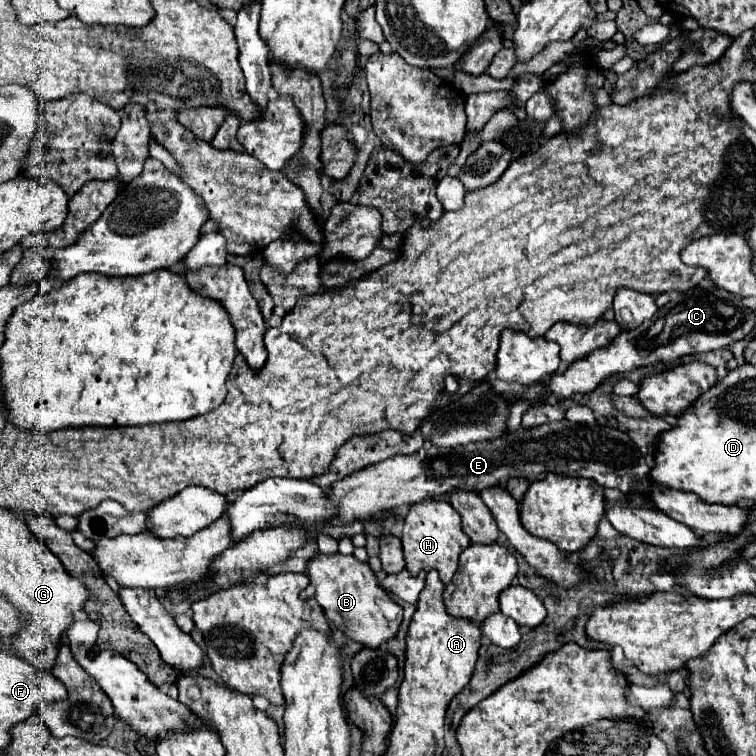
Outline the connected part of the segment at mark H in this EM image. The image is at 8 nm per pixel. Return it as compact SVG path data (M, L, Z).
M439 499L421 501L409 509L405 517L401 541L403 541L407 571L411 575L417 575L419 571L437 569L443 583L451 583L451 577L455 575L459 565L459 555L471 543L461 529L459 513L447 501L439 501Z

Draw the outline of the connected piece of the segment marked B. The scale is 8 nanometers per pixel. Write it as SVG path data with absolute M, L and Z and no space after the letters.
M317 551L317 555L307 563L305 575L309 577L309 585L301 593L301 597L315 597L317 603L323 607L327 619L349 639L377 649L397 633L403 621L403 609L385 593L385 589L379 587L369 563L363 563L353 555L325 555Z

